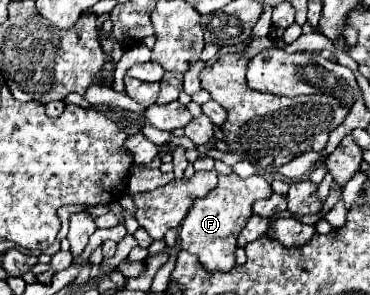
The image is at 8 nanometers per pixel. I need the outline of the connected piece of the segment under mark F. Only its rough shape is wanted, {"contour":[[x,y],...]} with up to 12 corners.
{"contour":[[219,175],[197,199],[179,245],[207,271],[235,265],[251,205],[271,195],[263,175]]}

